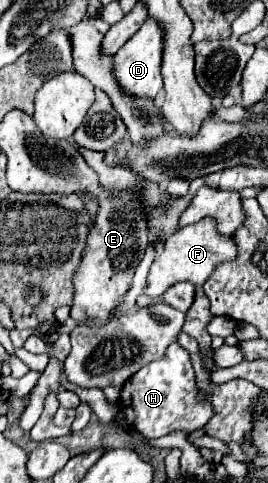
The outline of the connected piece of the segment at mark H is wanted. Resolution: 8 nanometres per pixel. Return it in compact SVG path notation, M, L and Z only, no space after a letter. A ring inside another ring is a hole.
M172 343L162 359L144 365L124 383L120 393L120 409L126 417L126 423L150 439L168 435L176 429L190 433L192 429L204 427L214 415L210 397L196 385L190 353L178 343Z

